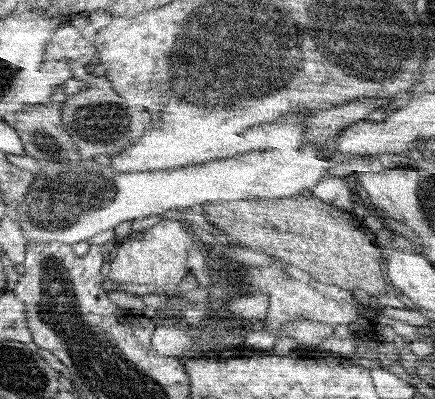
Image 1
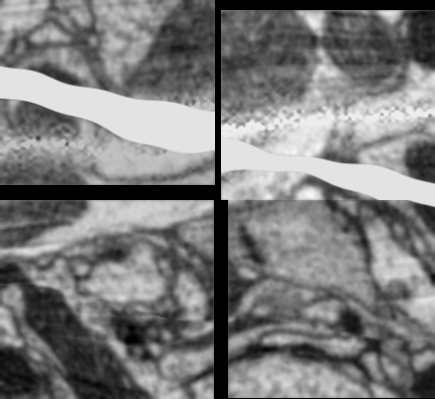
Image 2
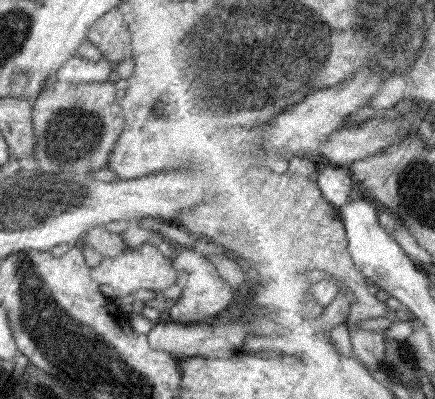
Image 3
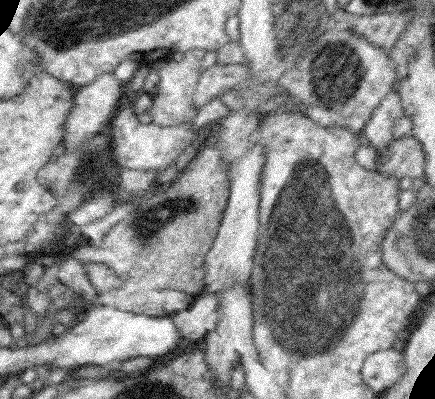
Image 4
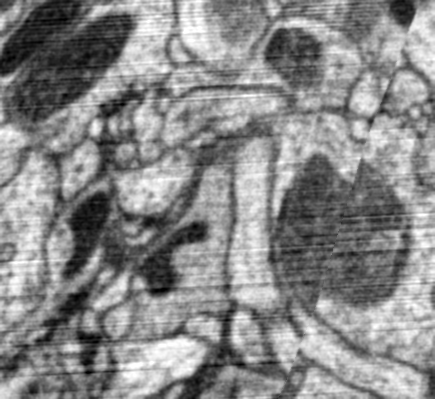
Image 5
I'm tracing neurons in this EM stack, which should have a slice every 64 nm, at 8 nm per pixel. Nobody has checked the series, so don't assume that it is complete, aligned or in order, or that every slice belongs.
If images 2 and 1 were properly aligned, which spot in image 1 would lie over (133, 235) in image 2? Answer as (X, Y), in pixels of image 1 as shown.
(159, 215)

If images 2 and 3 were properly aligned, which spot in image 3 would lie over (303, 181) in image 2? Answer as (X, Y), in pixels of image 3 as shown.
(298, 156)

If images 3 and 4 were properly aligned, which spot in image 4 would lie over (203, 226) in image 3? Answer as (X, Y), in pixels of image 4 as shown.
(193, 169)

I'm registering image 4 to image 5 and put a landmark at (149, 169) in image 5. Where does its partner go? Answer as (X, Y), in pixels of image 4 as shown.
(161, 128)

